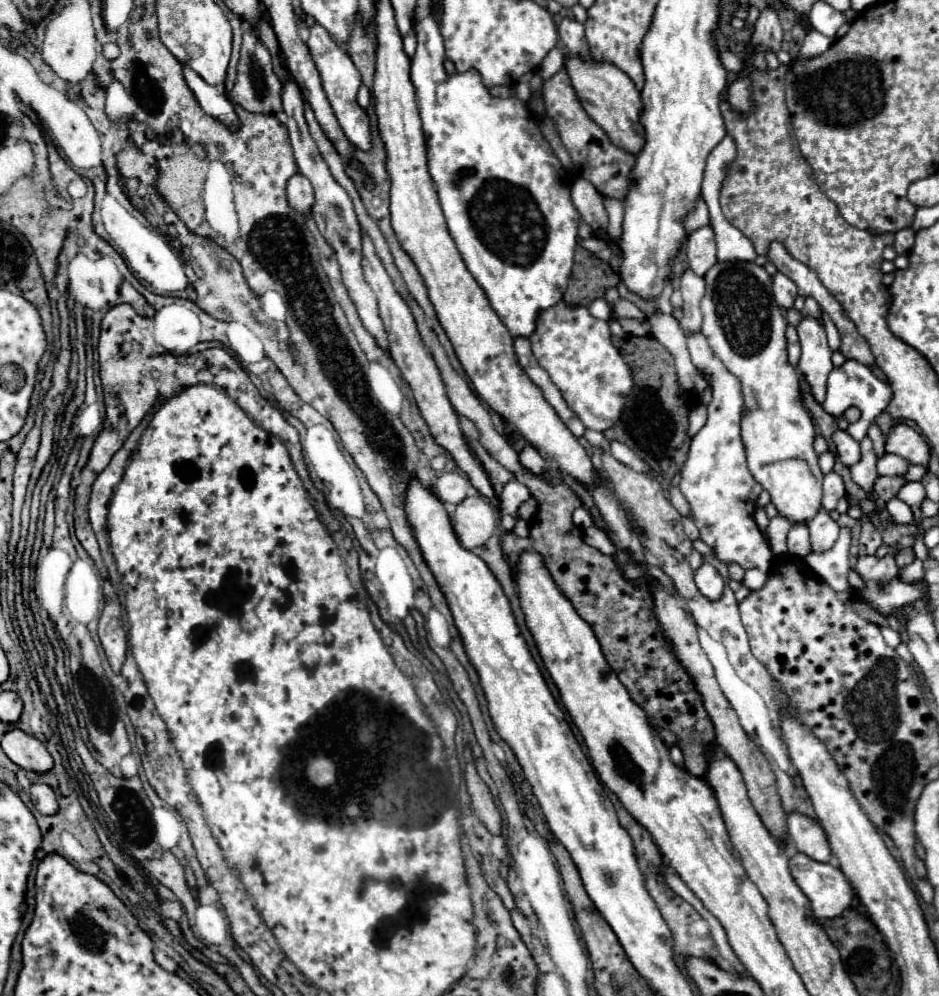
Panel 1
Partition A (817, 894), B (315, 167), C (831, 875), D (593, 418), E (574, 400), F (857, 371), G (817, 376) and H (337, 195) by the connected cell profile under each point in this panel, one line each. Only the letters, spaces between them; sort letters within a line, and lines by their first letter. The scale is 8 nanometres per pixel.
A C
B H
D E
F
G

